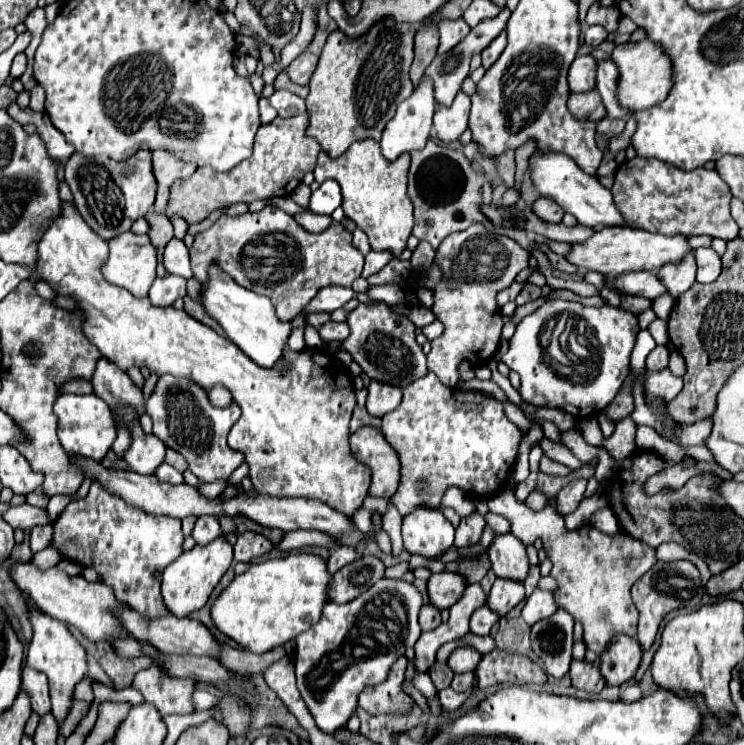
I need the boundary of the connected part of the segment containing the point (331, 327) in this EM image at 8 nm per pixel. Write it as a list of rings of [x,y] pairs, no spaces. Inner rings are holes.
[[[328,322],[318,330],[318,334],[324,342],[342,342],[342,340],[348,338],[350,328],[348,328],[346,322],[340,322],[340,324],[338,322]]]

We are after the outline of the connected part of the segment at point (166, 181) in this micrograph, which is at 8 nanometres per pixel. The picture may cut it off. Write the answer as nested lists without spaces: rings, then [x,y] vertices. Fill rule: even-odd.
[[[154,150],[152,164],[154,164],[154,176],[158,180],[158,194],[156,194],[154,210],[164,212],[166,202],[168,202],[168,194],[170,194],[170,186],[178,180],[178,176],[180,178],[190,176],[196,170],[196,166],[182,162],[174,154],[170,154],[168,150]]]

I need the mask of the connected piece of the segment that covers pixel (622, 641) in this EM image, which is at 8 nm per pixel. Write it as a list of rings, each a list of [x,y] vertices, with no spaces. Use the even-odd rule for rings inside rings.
[[[618,634],[610,640],[610,646],[602,652],[602,676],[608,686],[620,686],[634,678],[642,658],[642,648],[636,638]]]

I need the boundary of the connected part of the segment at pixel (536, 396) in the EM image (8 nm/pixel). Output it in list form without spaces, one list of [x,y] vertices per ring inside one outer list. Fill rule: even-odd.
[[[550,300],[522,318],[510,348],[498,362],[520,374],[520,396],[536,408],[558,408],[574,418],[604,410],[628,376],[628,358],[638,334],[638,318],[622,308],[590,308],[580,302]]]

